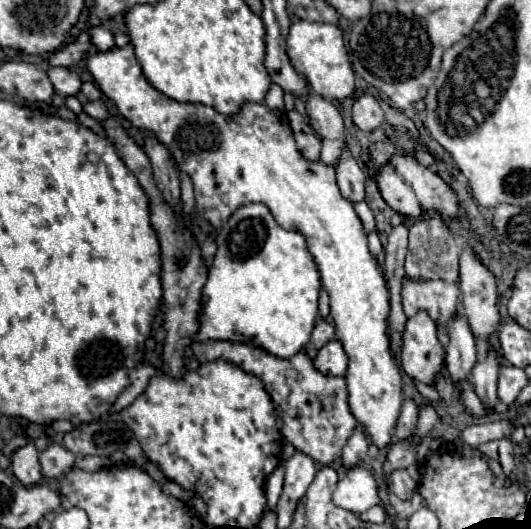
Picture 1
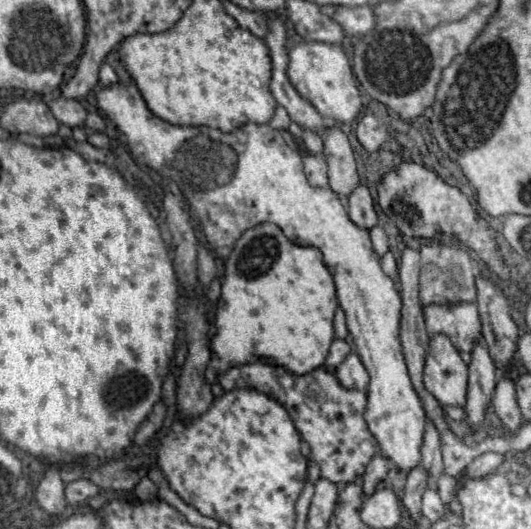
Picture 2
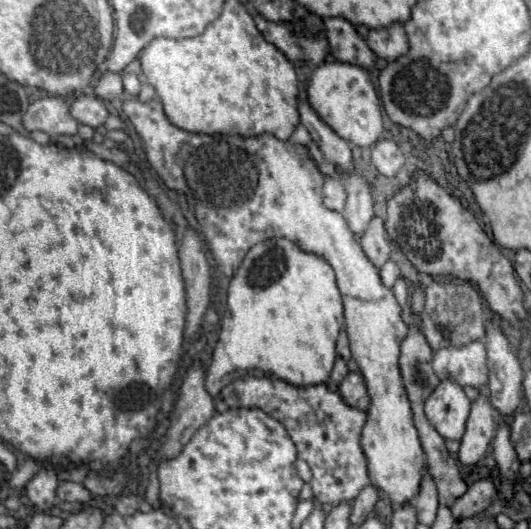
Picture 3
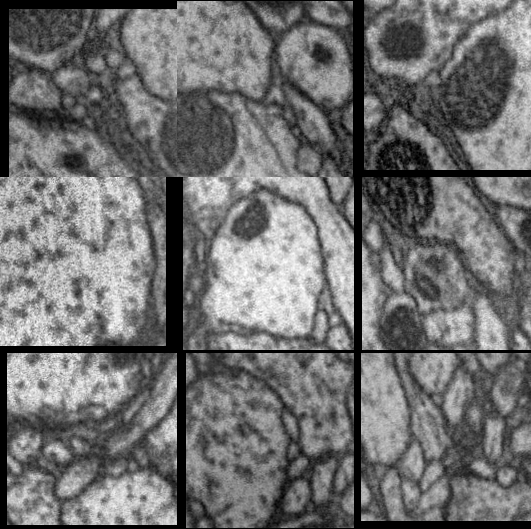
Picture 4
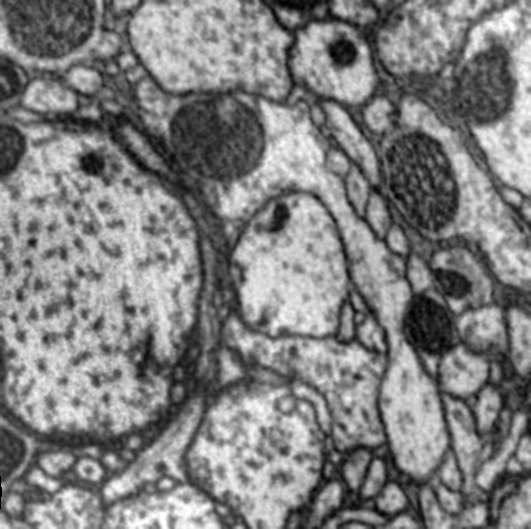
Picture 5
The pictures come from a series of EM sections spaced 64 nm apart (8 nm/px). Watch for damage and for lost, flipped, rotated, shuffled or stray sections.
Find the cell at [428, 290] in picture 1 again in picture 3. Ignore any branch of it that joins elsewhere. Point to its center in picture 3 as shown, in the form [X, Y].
[467, 366]

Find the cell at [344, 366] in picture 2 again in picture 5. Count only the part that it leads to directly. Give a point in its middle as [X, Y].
[368, 333]

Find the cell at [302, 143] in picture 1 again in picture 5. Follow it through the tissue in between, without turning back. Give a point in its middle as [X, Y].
[337, 161]

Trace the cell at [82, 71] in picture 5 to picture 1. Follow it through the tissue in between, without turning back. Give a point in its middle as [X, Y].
[65, 82]

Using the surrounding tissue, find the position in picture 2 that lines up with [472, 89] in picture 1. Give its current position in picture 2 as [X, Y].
[477, 100]

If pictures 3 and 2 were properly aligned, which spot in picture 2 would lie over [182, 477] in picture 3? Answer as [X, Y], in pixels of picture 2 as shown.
[187, 467]

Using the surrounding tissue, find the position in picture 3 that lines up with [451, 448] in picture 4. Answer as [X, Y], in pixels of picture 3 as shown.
[465, 499]

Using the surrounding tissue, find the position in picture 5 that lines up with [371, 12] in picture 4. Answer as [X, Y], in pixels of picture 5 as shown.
[378, 12]

